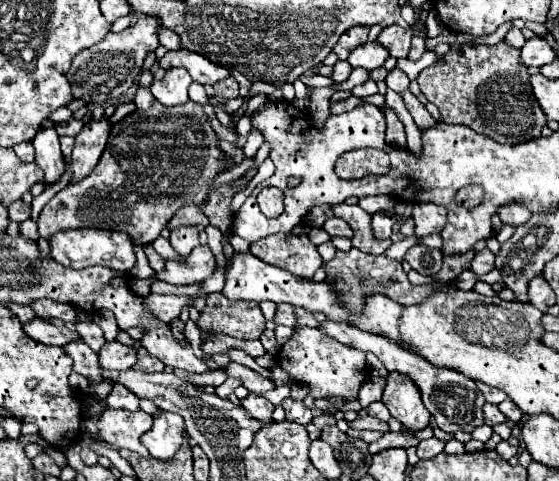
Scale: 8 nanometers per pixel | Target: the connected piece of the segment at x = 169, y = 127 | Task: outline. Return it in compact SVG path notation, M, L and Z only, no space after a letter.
M189 101L177 107L153 107L149 111L133 111L111 129L107 147L91 175L87 175L79 183L65 187L43 207L37 221L39 235L51 239L59 231L95 227L123 231L131 235L137 245L155 241L177 209L181 209L183 205L203 203L209 185L213 183L213 177L225 169L227 155L217 149L215 141L217 135L207 123L203 105L199 103Z

